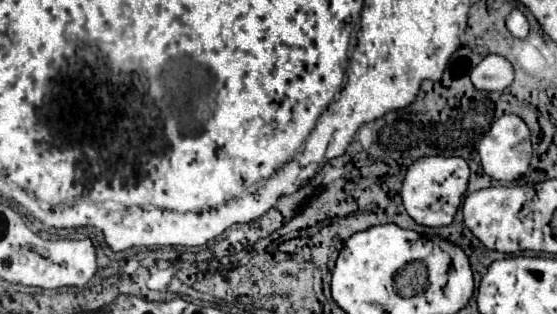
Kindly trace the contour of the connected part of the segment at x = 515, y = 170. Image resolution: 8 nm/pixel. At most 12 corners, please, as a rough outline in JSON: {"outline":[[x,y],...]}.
{"outline":[[517,116],[499,118],[479,142],[483,170],[521,178],[531,134]]}

